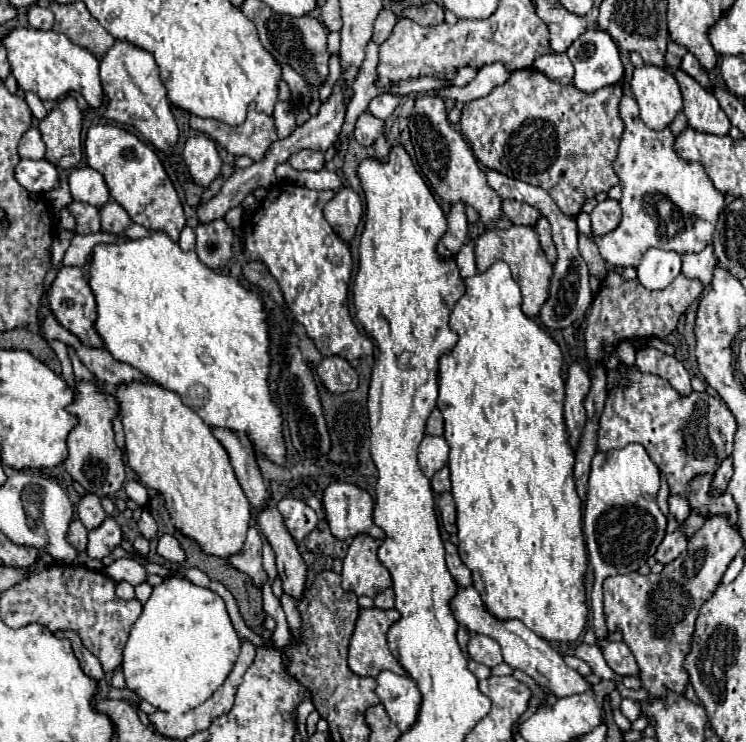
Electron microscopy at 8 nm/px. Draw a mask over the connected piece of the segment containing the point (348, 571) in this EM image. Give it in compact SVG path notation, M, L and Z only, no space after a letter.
M360 534L348 546L342 560L342 588L356 596L376 598L390 586L388 570L376 558L378 544L374 538Z

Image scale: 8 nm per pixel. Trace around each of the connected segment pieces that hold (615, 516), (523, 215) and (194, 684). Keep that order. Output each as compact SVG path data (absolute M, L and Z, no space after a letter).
M628 444L620 450L596 452L588 478L584 504L584 536L588 560L594 568L592 590L592 628L598 640L608 636L602 612L602 582L608 576L632 574L654 556L666 534L666 516L656 504L660 490L660 470L646 454L644 446Z
M504 200L502 202L502 210L504 210L504 216L508 216L512 224L534 226L542 218L542 214L536 208L528 206L528 204L514 202L514 200Z
M172 576L164 578L162 584L152 588L152 596L144 604L140 618L134 622L130 638L124 648L122 672L126 678L126 688L132 690L140 700L150 702L156 710L182 714L200 706L216 692L216 688L230 674L238 658L238 652L240 652L240 638L230 622L224 600L208 588L196 586L186 578Z

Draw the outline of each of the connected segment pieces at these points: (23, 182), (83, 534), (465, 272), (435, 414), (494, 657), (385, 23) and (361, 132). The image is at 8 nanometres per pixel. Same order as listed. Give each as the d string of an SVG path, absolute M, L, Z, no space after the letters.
M20 160L14 170L16 180L28 192L48 192L58 186L58 170L48 160Z
M72 520L70 530L68 530L68 542L72 546L76 546L78 550L84 550L88 544L88 530L84 528L84 524L80 520Z
M472 244L462 246L460 252L456 254L456 262L458 262L458 270L460 270L460 276L462 276L462 278L466 278L466 276L474 276L474 272L476 272L474 246L472 246Z
M438 408L432 410L428 422L426 422L426 434L432 434L432 436L442 436L444 432L444 420L442 420L442 414Z
M470 634L468 656L474 662L484 664L488 668L494 668L504 662L502 654L500 654L500 644L496 640L492 640L490 636L482 636L482 634Z
M382 10L382 12L378 14L378 18L376 18L372 40L374 40L376 44L382 44L384 40L388 40L388 36L390 36L396 20L398 20L398 18L396 18L390 10Z
M364 112L358 120L356 120L356 128L354 128L354 138L356 142L360 142L362 146L372 146L374 140L384 132L384 122L374 118L370 112Z

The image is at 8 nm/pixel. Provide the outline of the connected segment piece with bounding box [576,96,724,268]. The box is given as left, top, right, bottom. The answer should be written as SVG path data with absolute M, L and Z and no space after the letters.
M624 96L620 100L620 118L624 122L624 134L614 160L614 172L622 186L622 222L614 232L596 238L592 234L590 216L580 214L576 218L580 232L588 234L598 244L606 262L620 268L636 268L648 248L676 250L678 254L702 252L702 248L712 242L718 212L724 208L724 194L714 188L700 162L686 162L676 154L670 128L656 132L644 126L634 98Z

